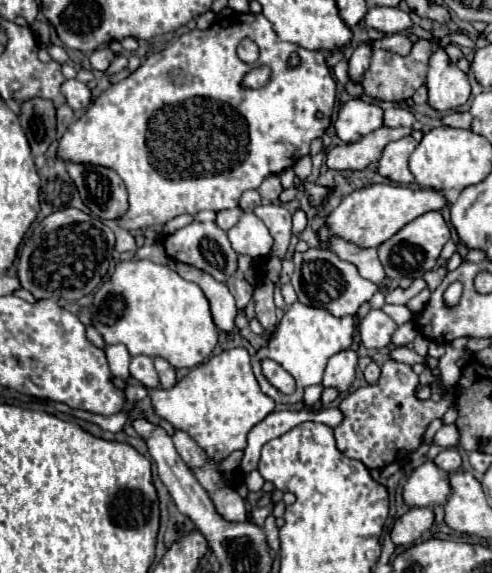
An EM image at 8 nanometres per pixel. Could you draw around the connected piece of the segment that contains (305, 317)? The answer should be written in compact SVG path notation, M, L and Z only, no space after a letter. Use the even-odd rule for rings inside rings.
M294 302L284 318L280 320L272 340L268 342L266 348L258 350L252 356L252 368L254 368L254 376L262 388L264 394L268 394L270 398L274 398L276 402L282 404L296 404L298 400L302 400L302 392L306 386L310 384L322 384L322 374L326 368L326 362L332 354L340 352L342 348L348 348L352 342L352 334L354 334L354 318L352 316L342 316L336 318L334 314L330 314L326 308L314 308L314 306L306 306L302 302ZM262 360L274 360L278 362L294 380L296 380L296 390L294 394L282 394L278 388L274 388L266 376L262 374Z

